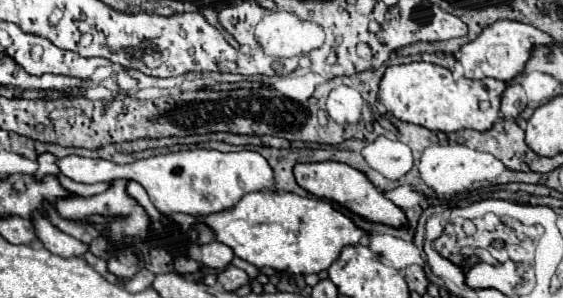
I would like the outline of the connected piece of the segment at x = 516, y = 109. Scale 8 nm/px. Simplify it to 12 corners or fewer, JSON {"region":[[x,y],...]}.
{"region":[[509,83],[501,95],[501,115],[517,119],[527,105],[519,83]]}

